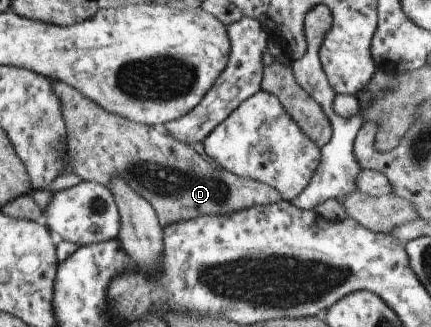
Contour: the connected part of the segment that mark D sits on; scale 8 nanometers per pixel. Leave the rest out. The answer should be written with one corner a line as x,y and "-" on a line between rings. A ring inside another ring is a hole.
53,81
50,84
60,101
60,110
66,125
66,145
73,173
85,181
102,183
109,189
113,178
117,176
125,178
130,186
153,206
162,226
200,215
229,215
241,208
263,207
283,200
274,187
259,180
239,177
216,163
209,164
209,161
195,151
194,147
174,140
158,127
140,124
105,111
98,103
91,101
65,82

